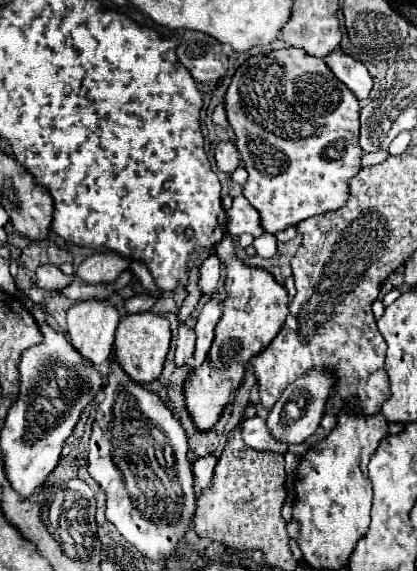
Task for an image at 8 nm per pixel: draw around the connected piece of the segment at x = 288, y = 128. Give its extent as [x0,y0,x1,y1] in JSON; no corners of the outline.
[224,47,362,233]

